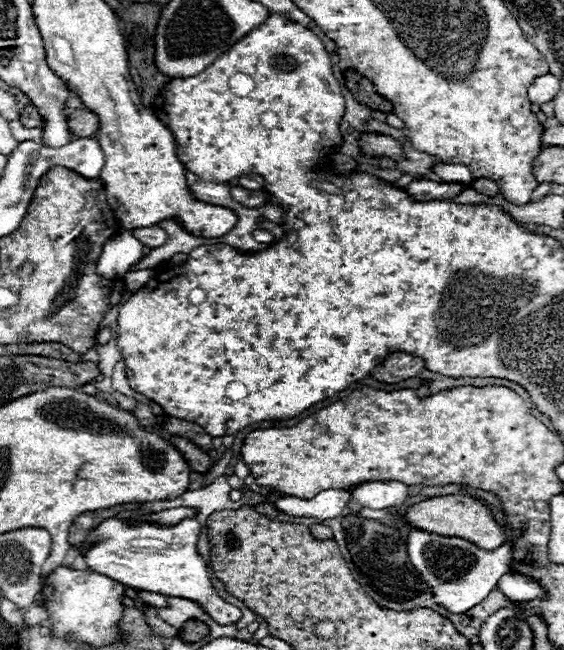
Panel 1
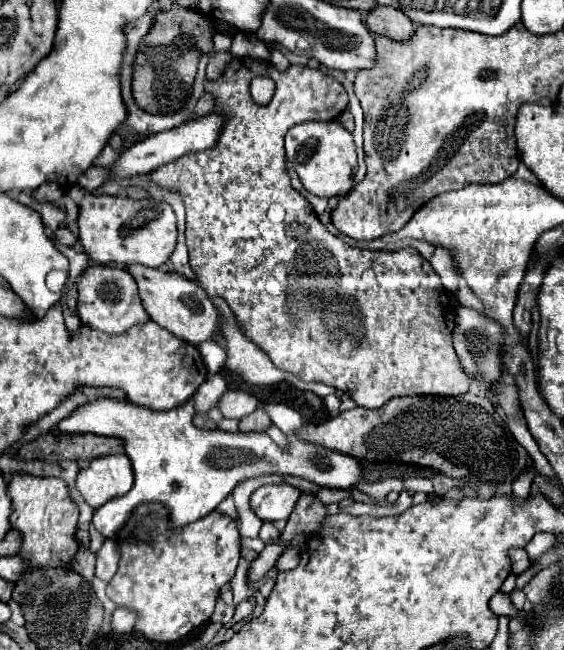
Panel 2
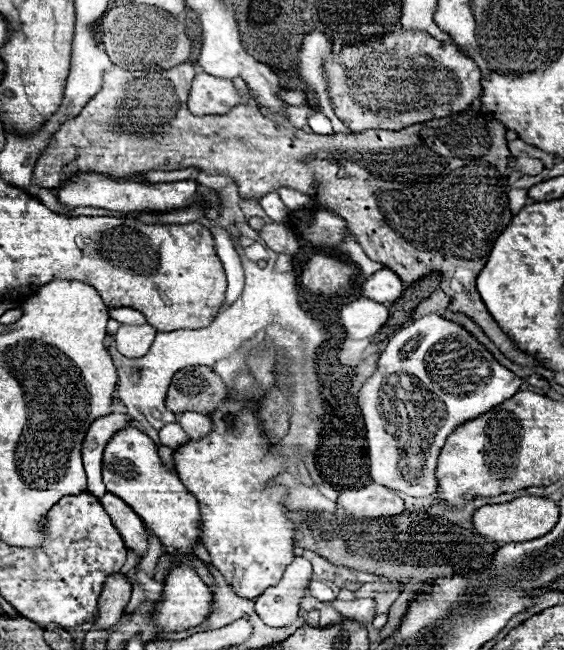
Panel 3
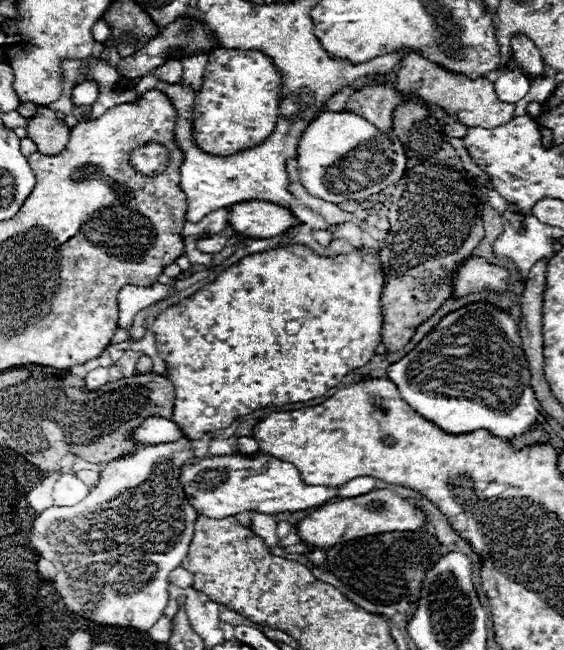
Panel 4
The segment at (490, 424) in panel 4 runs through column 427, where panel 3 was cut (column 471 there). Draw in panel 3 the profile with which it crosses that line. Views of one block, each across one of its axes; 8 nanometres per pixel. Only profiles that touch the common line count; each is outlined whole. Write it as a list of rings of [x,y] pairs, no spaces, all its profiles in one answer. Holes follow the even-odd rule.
[[[428,314],[412,326],[396,332],[380,354],[378,370],[366,380],[358,392],[358,406],[366,424],[368,438],[368,468],[376,484],[404,492],[414,498],[430,496],[438,490],[436,458],[448,434],[462,422],[472,420],[486,410],[512,398],[522,384],[514,372],[496,362],[496,358],[478,344],[462,326],[438,316]]]

